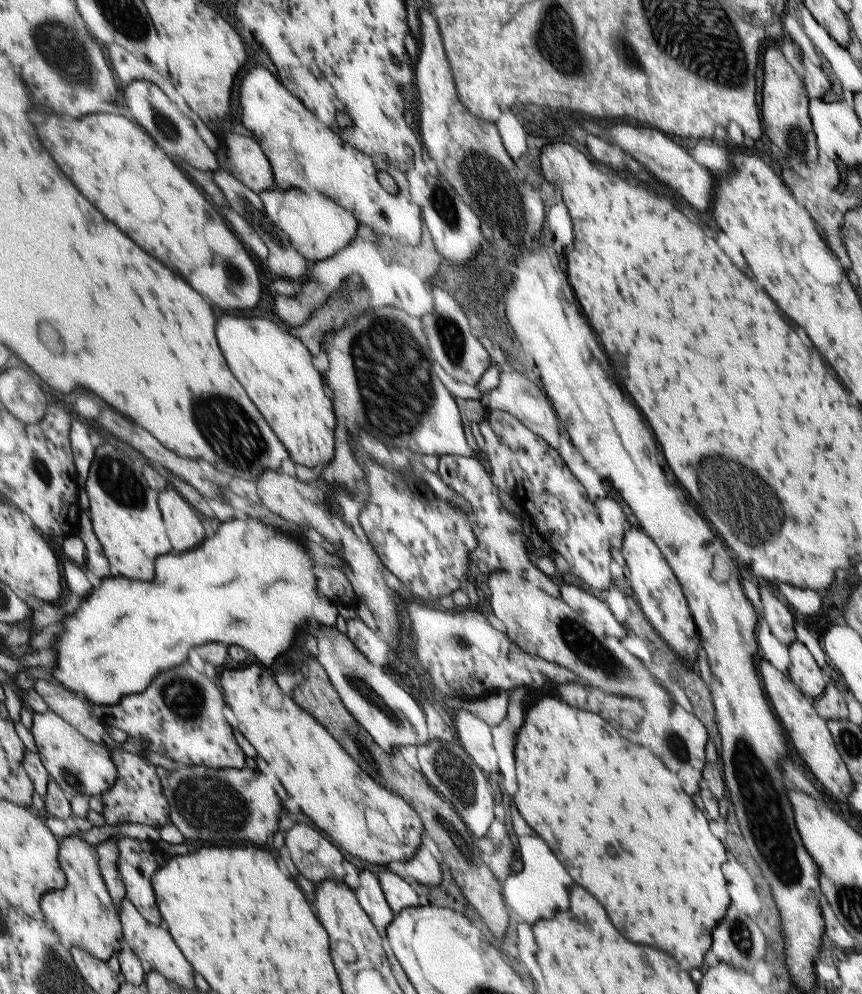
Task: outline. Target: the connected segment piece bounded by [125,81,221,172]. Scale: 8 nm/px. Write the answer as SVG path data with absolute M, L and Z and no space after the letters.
M134 81L125 90L125 97L132 112L131 116L134 116L138 122L142 122L142 126L154 138L158 138L158 142L162 144L162 148L166 148L166 152L170 152L174 158L182 158L182 160L190 162L192 166L196 166L198 170L204 170L204 172L220 170L219 156L212 152L212 148L208 150L208 144L204 142L204 136L200 134L196 122L186 118L186 114L180 110L180 106L162 88L158 88L152 82Z

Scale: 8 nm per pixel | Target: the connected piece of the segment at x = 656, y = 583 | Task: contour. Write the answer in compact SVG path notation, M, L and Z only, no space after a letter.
M632 528L622 536L621 552L626 561L625 567L629 572L631 588L636 595L641 606L642 612L650 621L650 624L656 629L656 632L668 642L668 646L684 660L696 660L696 650L700 644L698 630L692 618L692 613L686 596L682 594L680 581L670 570L666 558L654 544L654 540L642 532Z

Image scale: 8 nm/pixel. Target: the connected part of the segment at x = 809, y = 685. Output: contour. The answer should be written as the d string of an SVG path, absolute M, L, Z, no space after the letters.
M794 641L788 648L791 658L789 675L805 696L817 700L824 694L824 686L826 686L818 664L808 648L800 641Z

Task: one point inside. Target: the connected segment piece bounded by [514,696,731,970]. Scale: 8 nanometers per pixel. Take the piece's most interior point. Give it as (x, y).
(581, 786)

